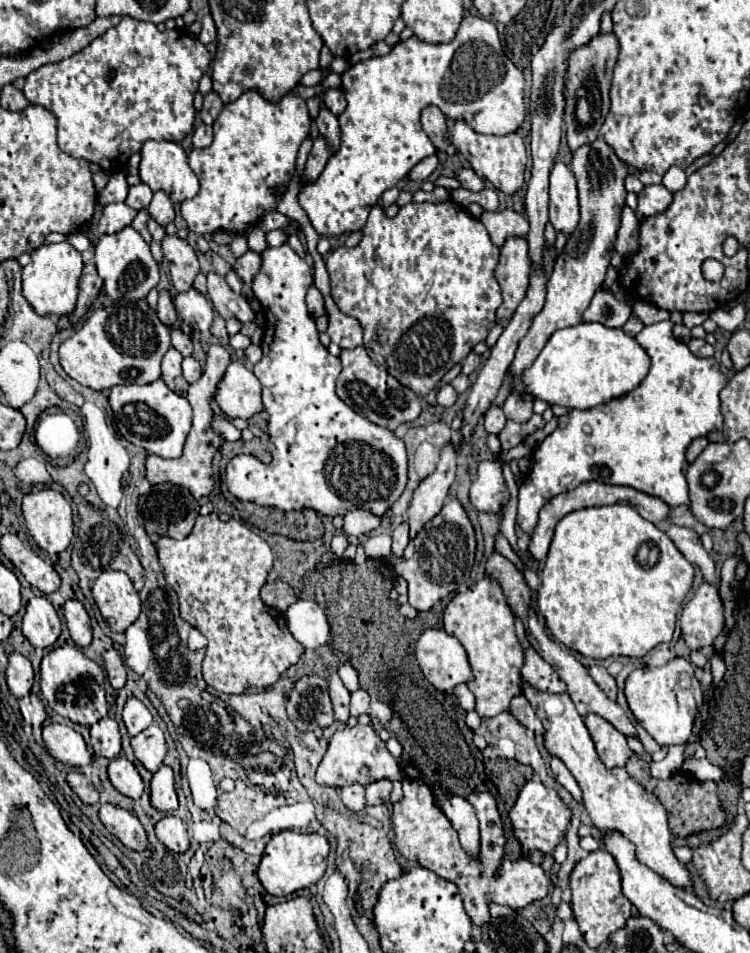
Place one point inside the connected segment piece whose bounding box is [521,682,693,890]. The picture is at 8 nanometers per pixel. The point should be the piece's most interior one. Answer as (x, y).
(614, 801)

